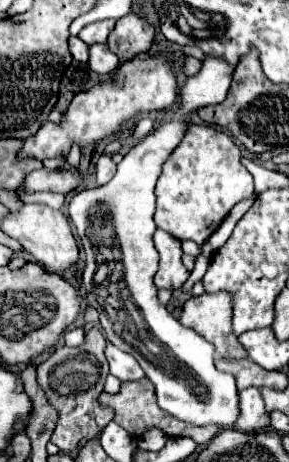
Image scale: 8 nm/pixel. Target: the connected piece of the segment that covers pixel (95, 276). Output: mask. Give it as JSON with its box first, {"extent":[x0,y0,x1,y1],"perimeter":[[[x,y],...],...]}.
{"extent":[69,57,239,429],"perimeter":[[[205,57],[201,69],[197,75],[187,77],[185,85],[179,91],[179,109],[163,121],[155,131],[151,131],[141,143],[137,143],[117,165],[115,177],[97,189],[85,189],[75,193],[75,197],[69,203],[69,217],[81,237],[83,249],[85,249],[85,271],[83,271],[83,283],[87,289],[89,303],[97,309],[101,327],[105,331],[105,337],[109,343],[117,345],[121,351],[133,355],[139,365],[145,369],[147,379],[155,385],[159,407],[173,417],[193,423],[193,425],[219,425],[223,429],[235,427],[235,421],[239,419],[239,391],[235,385],[235,377],[231,373],[223,373],[215,367],[215,347],[207,343],[199,333],[193,329],[183,327],[163,303],[157,299],[157,289],[153,283],[155,269],[157,269],[157,249],[153,247],[153,233],[155,233],[155,183],[161,173],[161,165],[167,161],[169,153],[179,145],[179,141],[185,137],[187,125],[191,123],[191,113],[195,113],[199,107],[217,105],[225,101],[231,77],[235,67],[229,65],[223,57]]]}

